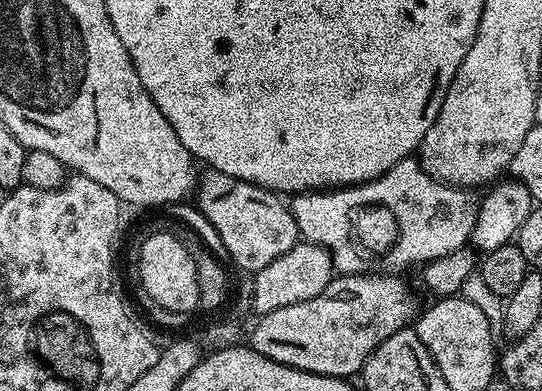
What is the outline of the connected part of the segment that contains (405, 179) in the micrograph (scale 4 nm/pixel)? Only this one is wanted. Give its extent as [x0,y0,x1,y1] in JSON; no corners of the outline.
[289,156,478,276]

